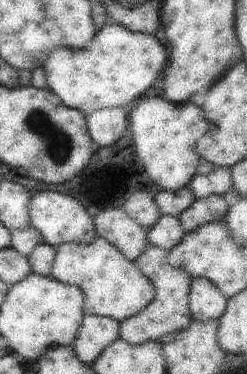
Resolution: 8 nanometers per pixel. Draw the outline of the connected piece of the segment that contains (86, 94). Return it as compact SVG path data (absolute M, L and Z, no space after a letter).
M106 24L98 29L93 37L92 43L85 48L66 48L54 51L50 59L42 65L46 76L46 85L52 90L65 104L83 112L86 117L93 111L102 108L128 107L134 103L134 99L143 97L142 93L154 85L156 77L163 71L168 61L166 49L158 43L155 34L143 34L130 31L122 24Z

